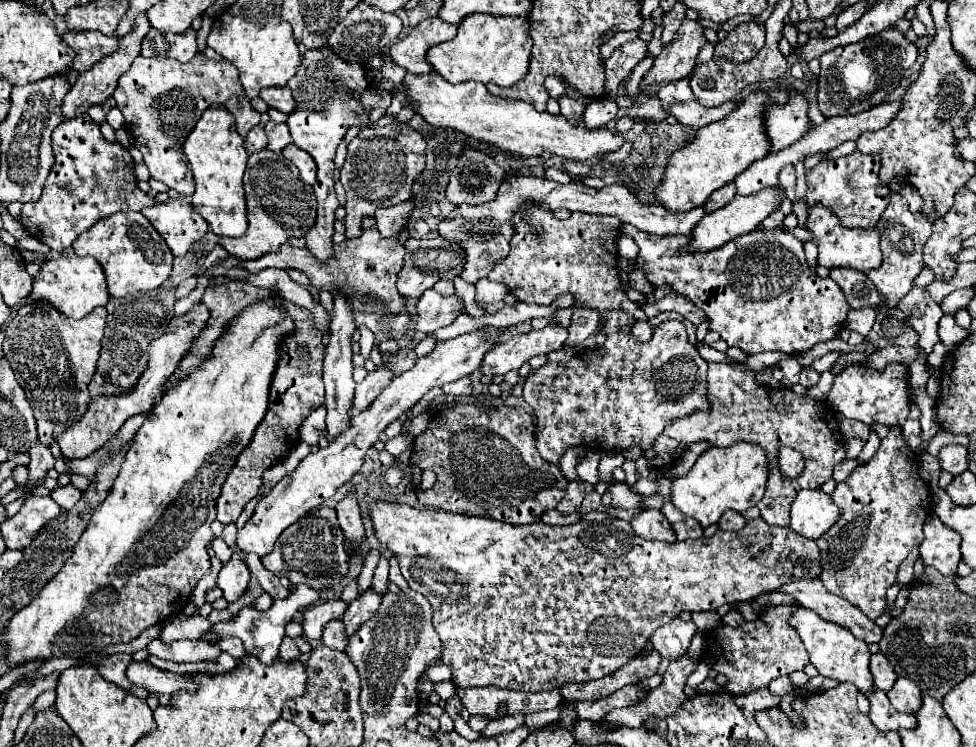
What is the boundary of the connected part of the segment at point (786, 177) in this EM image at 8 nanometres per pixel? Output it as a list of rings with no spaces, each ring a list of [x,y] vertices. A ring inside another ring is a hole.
[[[784,167],[782,169],[782,173],[780,173],[780,185],[786,189],[787,198],[791,202],[795,202],[796,171],[794,171],[794,167]]]

